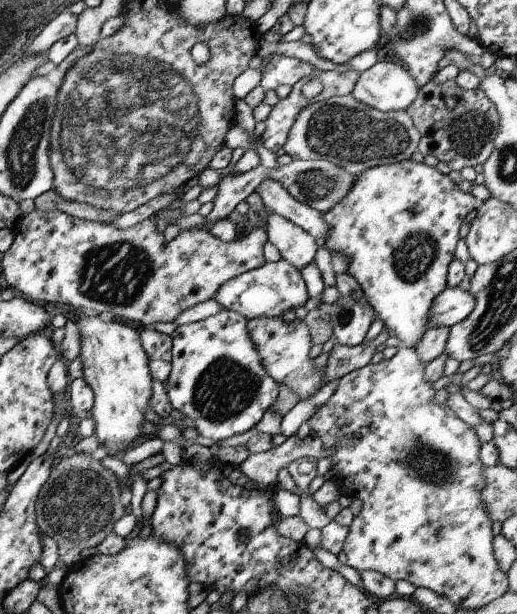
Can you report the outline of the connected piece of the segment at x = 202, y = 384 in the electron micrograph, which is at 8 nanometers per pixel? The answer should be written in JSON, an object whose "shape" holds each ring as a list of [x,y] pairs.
{"shape":[[[223,309],[217,315],[209,316],[207,319],[178,325],[170,336],[172,337],[172,362],[169,377],[166,379],[168,407],[169,410],[175,408],[177,415],[187,416],[191,419],[192,425],[203,437],[210,437],[214,441],[221,441],[233,436],[239,436],[255,427],[261,421],[263,414],[275,403],[277,396],[280,394],[280,385],[267,374],[265,367],[263,367],[256,345],[250,338],[249,321],[242,314],[234,310]]]}

